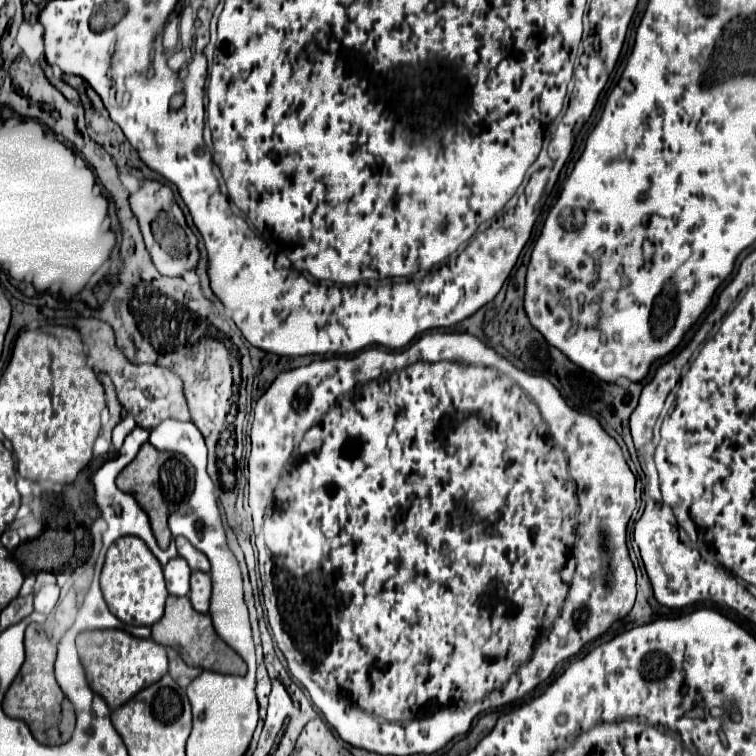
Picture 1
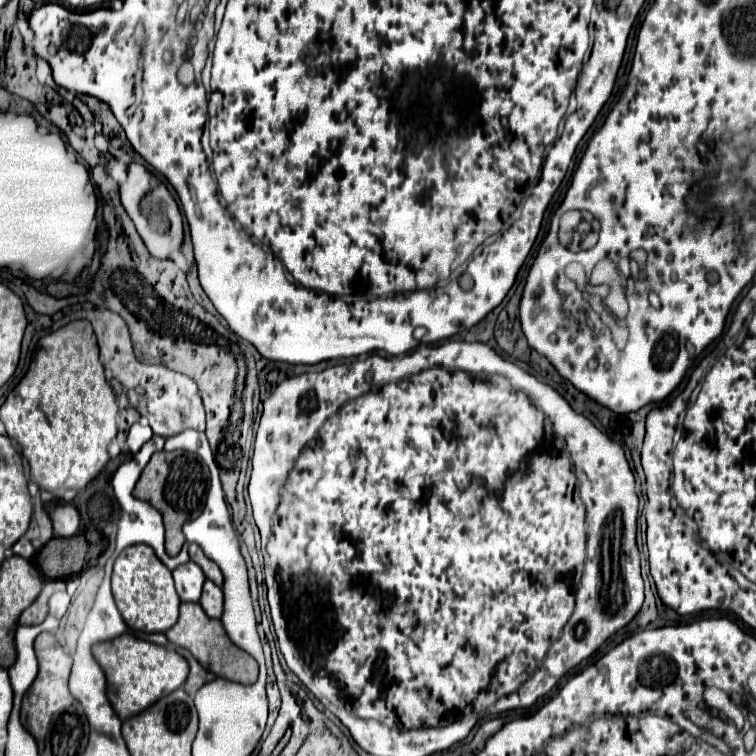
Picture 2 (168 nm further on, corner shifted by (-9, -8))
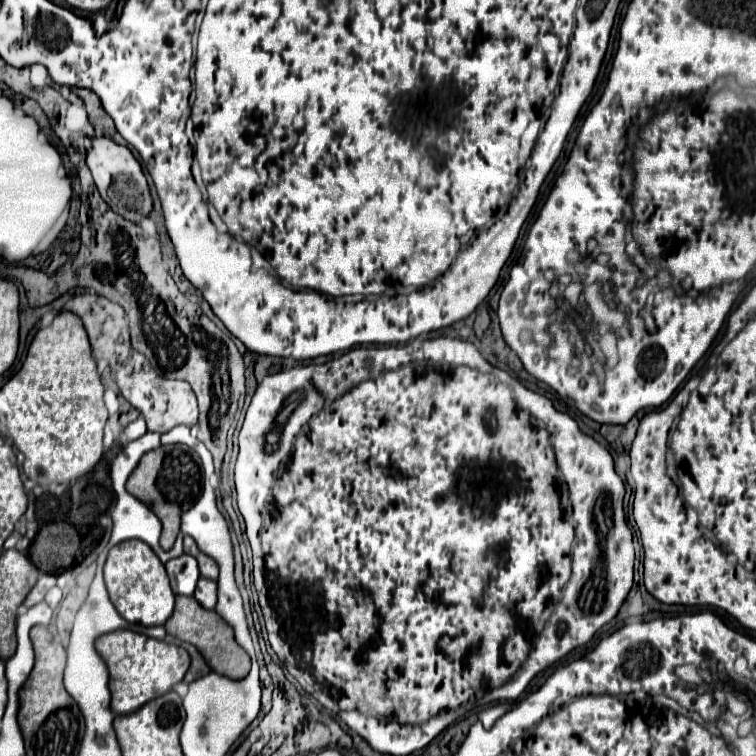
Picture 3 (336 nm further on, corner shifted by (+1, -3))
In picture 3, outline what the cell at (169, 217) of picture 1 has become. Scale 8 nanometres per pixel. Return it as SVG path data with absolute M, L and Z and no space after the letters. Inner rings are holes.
M96 135L96 139L92 139L92 149L88 151L88 167L92 171L94 183L102 199L112 207L112 211L116 211L118 215L122 215L124 219L132 223L140 223L142 215L152 213L152 197L146 183L146 175L142 171L140 161L134 157L134 153L128 147L116 145L112 139ZM136 181L140 181L142 185L146 183L146 185L140 187L140 183Z

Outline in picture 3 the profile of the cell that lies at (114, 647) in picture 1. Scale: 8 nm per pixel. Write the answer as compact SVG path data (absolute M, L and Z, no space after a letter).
M120 629L106 633L96 639L96 651L104 659L110 673L110 693L112 693L112 711L114 713L132 713L140 709L150 699L164 695L176 683L182 681L186 669L190 667L190 657L182 647L168 645L164 641Z

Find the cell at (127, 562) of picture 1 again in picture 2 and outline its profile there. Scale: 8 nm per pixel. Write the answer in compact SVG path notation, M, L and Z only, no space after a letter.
M148 544L128 546L114 562L112 594L124 622L140 632L166 632L178 620L180 598L174 588L172 572L154 556Z

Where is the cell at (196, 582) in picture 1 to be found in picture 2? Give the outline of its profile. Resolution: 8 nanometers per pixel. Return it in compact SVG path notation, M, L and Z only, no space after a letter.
M206 580L206 584L204 584L200 606L204 608L204 612L210 618L220 618L222 616L222 590L210 580Z

